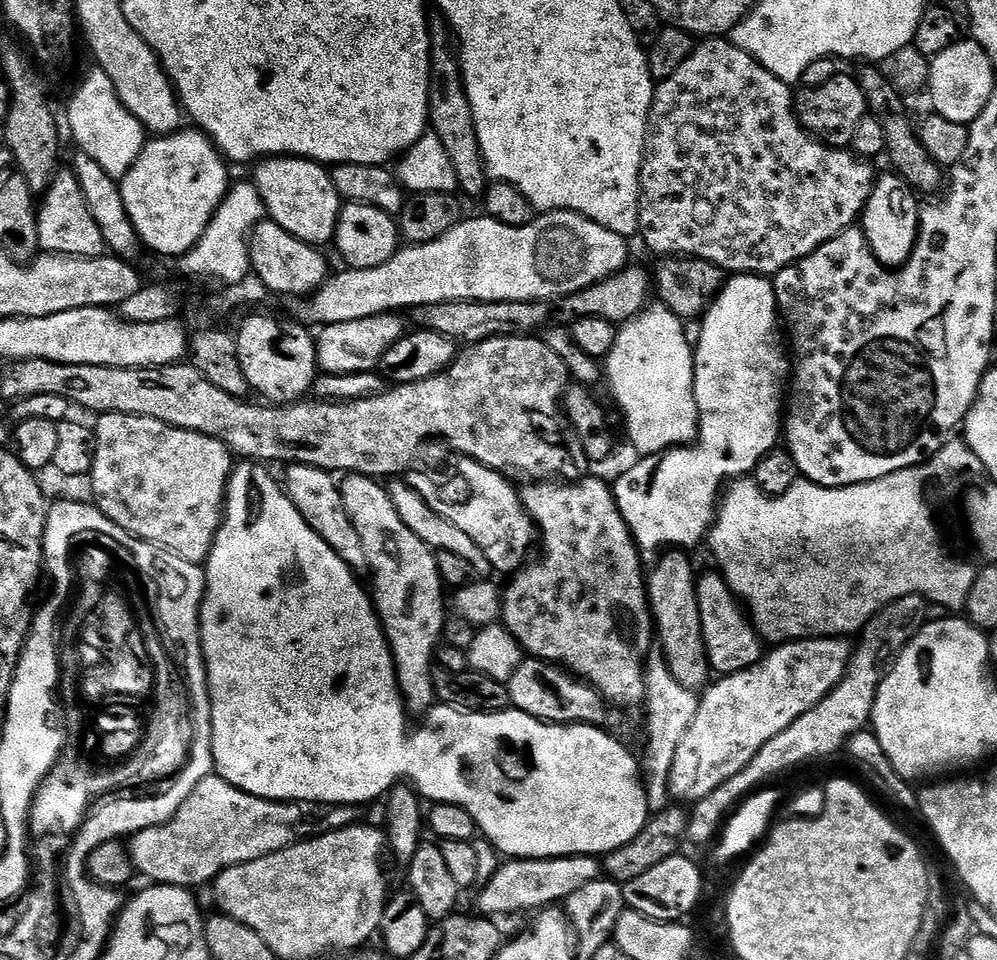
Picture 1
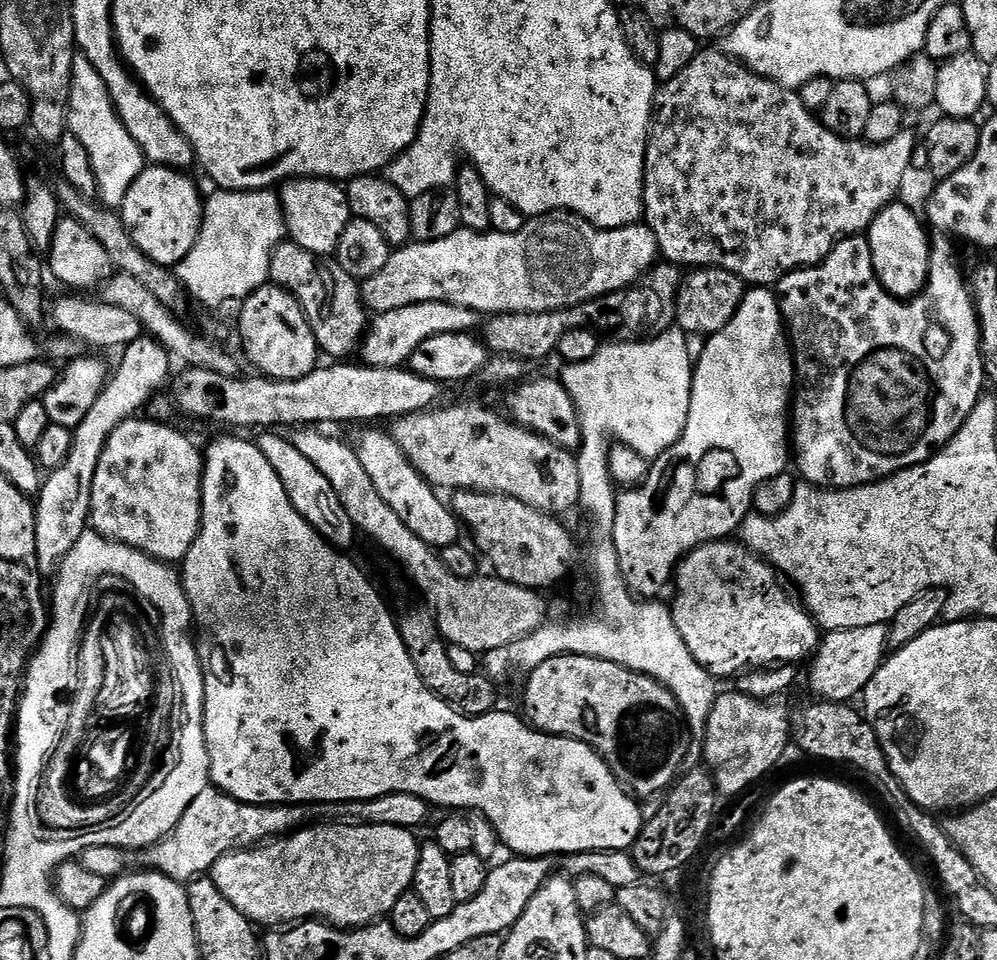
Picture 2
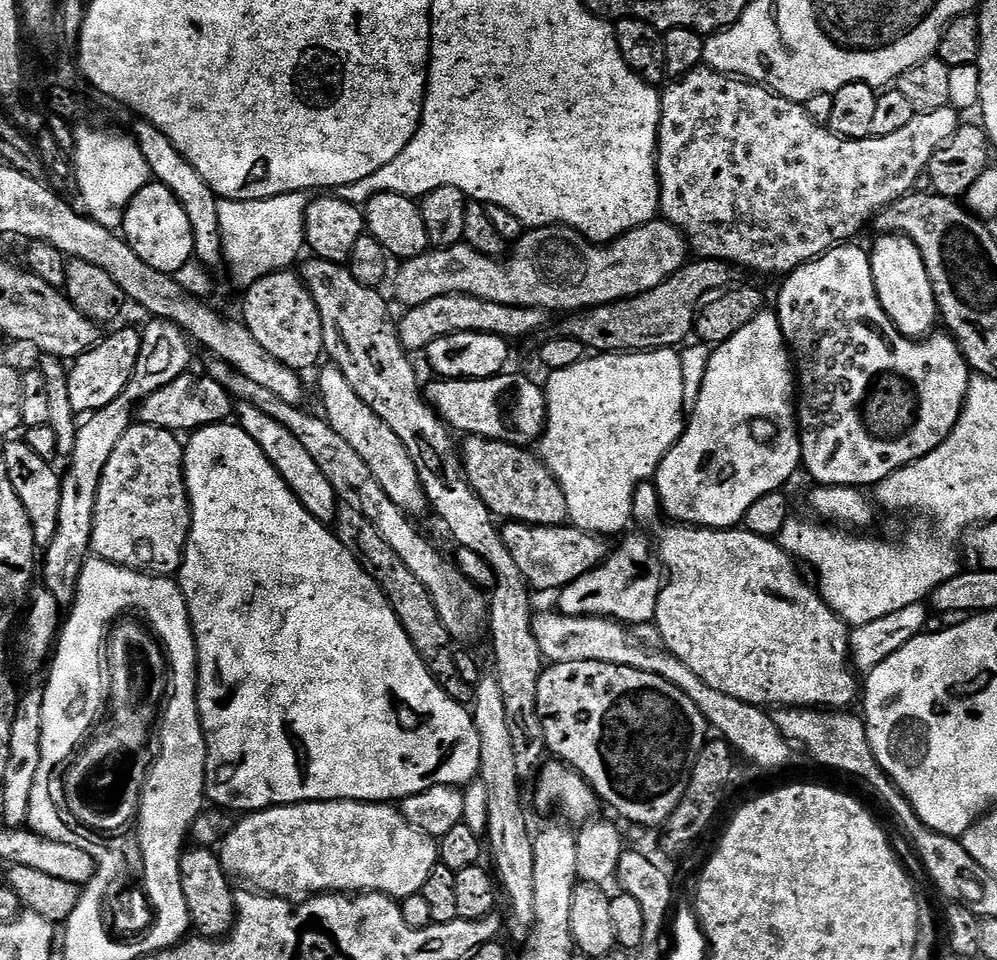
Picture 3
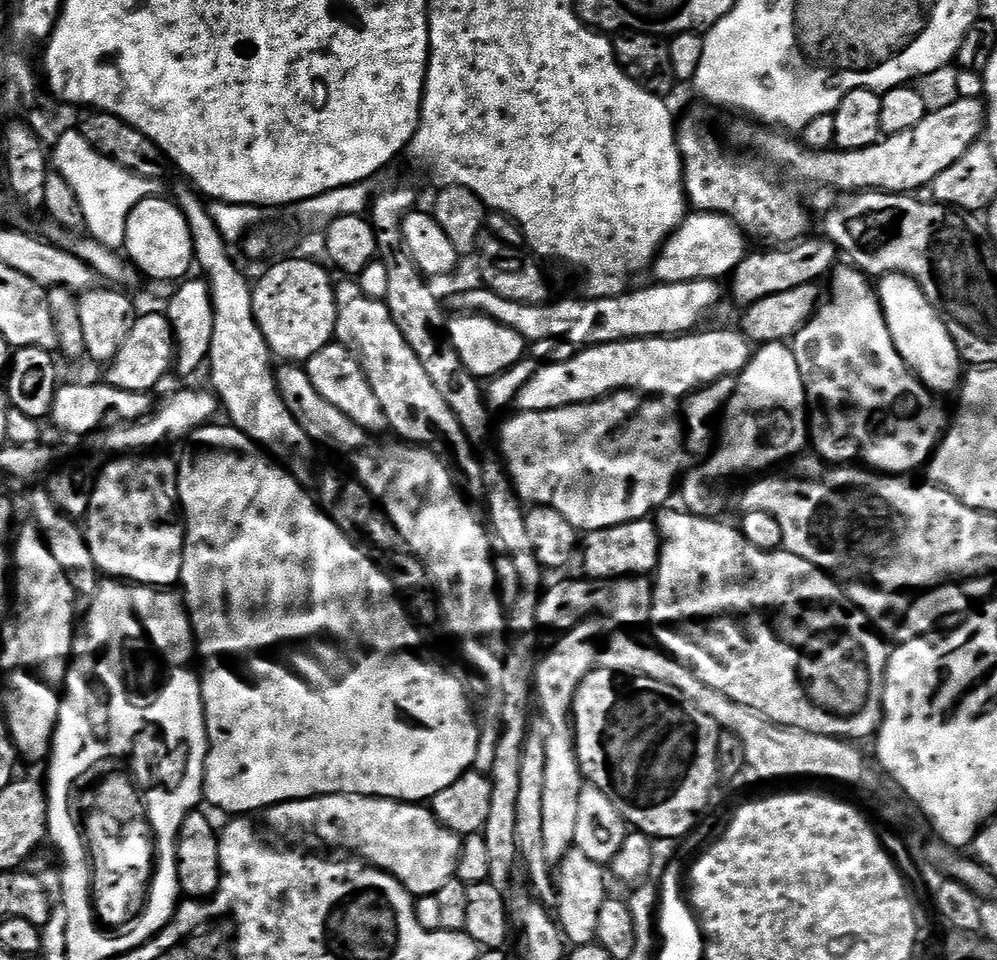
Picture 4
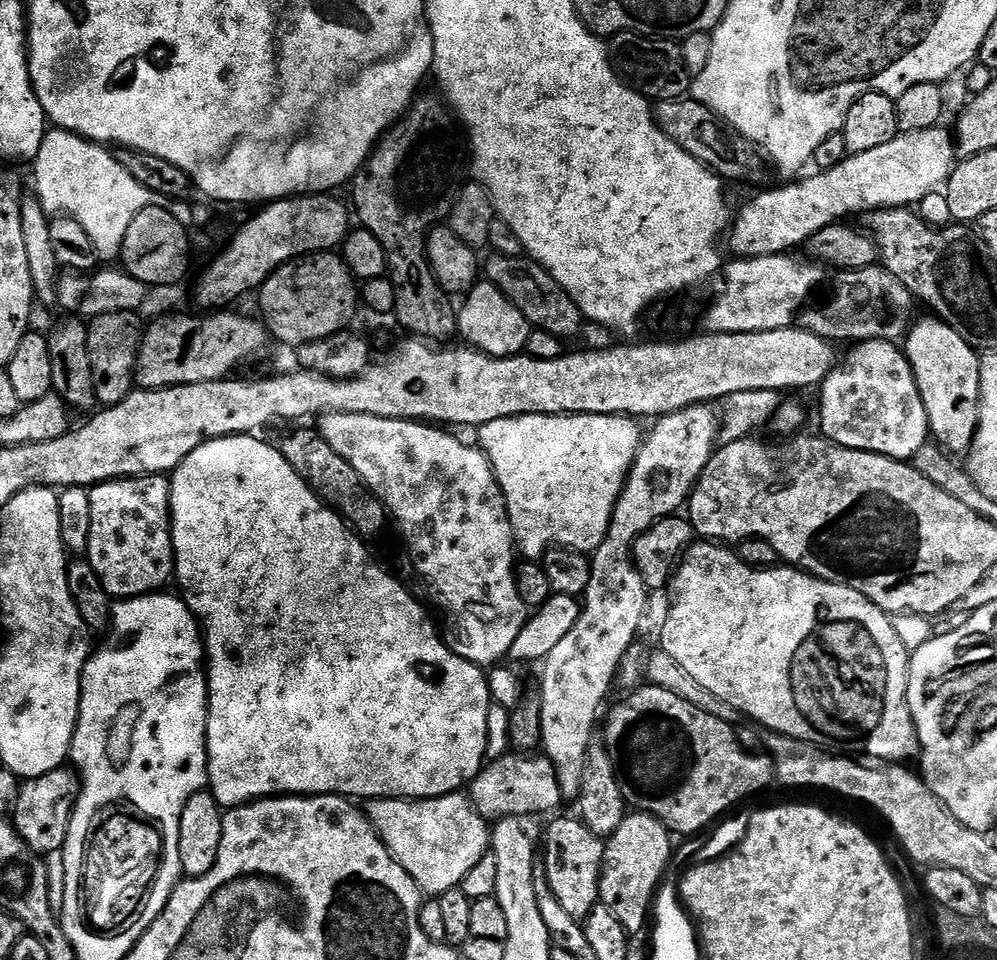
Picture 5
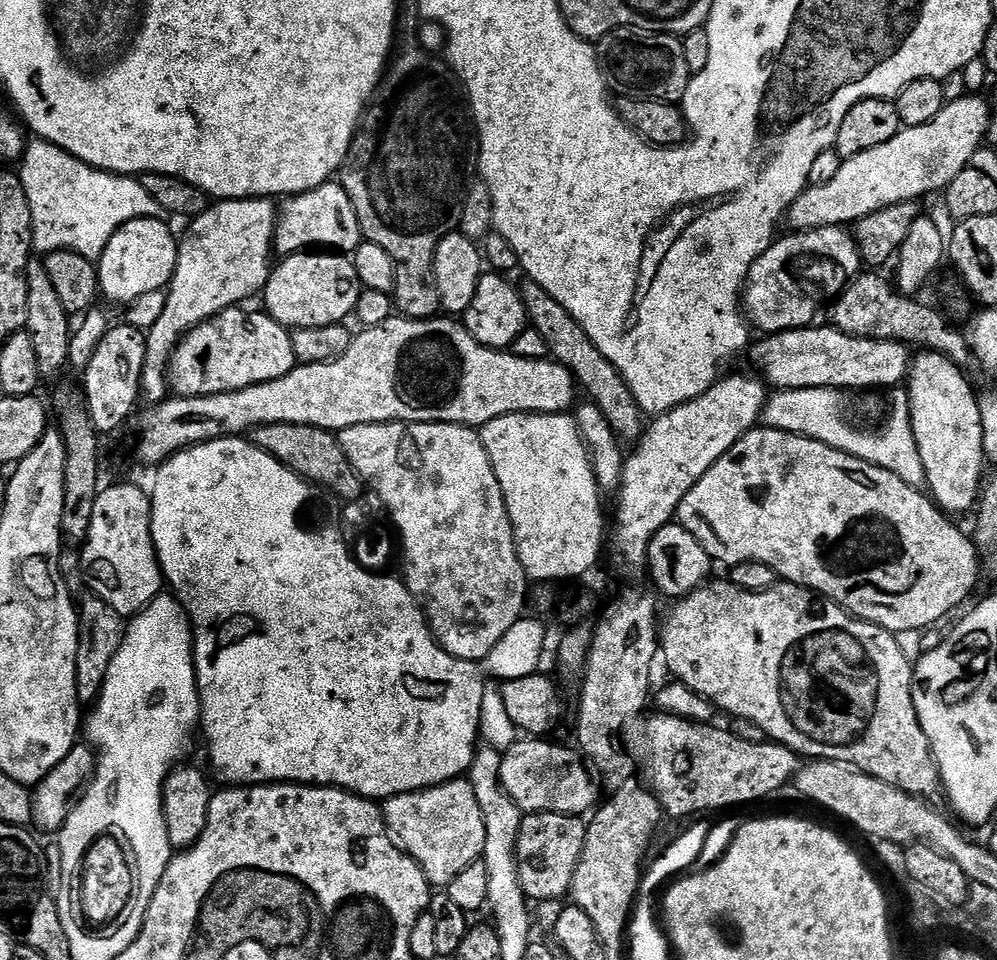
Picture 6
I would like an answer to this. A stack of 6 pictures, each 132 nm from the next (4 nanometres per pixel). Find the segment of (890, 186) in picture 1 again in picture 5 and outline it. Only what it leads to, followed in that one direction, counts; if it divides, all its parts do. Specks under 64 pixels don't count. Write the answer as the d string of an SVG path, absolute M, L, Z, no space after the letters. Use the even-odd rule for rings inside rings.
M935 318L927 319L917 319L907 329L908 341L902 344L902 351L908 357L908 365L912 367L918 400L924 403L923 419L931 439L949 453L962 454L972 443L977 426L981 357L977 349L968 345L949 324Z

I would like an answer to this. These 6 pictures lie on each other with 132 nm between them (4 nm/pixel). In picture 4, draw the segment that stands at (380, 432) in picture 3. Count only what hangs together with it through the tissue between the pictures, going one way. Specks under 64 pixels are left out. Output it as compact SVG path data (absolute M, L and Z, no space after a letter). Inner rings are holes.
M333 342L322 346L318 354L314 354L306 361L306 371L310 382L314 382L314 390L326 398L326 402L331 402L333 406L338 406L350 422L362 426L369 434L380 434L376 432L385 431L388 428L388 419L382 410L382 405L378 403L378 398L374 395L374 390L370 390L370 382L358 362L358 358L345 344Z

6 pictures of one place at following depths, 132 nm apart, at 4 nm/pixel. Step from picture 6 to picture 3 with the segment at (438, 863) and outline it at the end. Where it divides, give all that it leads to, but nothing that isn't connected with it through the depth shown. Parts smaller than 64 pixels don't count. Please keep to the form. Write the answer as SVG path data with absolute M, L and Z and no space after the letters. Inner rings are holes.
M309 800L306 804L277 804L237 820L218 845L220 864L229 877L245 880L245 885L270 896L307 898L313 894L380 892L402 901L420 893L438 862L437 841L410 826L399 807L388 802Z

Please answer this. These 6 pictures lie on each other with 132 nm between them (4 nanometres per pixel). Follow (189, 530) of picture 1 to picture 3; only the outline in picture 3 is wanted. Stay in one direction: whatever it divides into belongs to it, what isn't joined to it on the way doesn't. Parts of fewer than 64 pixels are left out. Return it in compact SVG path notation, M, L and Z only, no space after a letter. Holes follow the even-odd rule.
M133 423L126 434L122 434L118 446L114 446L114 454L110 454L106 470L102 470L102 482L98 486L94 506L91 555L123 568L132 568L135 572L171 577L180 571L191 524L192 505L188 503L188 487L184 481L184 444L181 437L165 428Z

